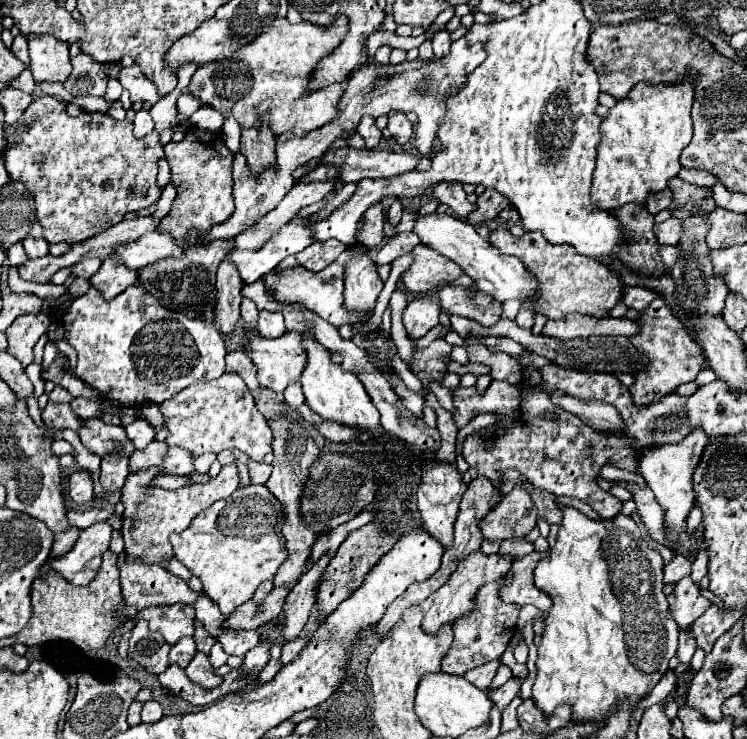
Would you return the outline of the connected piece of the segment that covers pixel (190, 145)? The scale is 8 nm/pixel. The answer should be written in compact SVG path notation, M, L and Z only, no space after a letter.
M189 128L185 140L179 144L169 142L165 146L165 154L171 166L171 184L177 188L177 198L171 212L159 222L157 232L169 234L183 248L191 248L211 230L211 226L225 222L231 216L231 210L235 210L231 176L233 154L219 134L199 128Z

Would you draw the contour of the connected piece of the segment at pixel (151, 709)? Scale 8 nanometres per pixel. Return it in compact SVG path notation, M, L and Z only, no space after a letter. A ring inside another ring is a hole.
M149 700L143 704L143 712L141 712L143 722L157 722L157 720L161 720L161 716L163 716L163 710L161 710L159 702Z

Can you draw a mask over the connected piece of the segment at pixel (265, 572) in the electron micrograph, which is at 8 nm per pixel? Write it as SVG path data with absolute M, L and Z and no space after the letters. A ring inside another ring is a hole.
M267 486L239 488L227 500L219 500L197 514L185 532L171 534L173 556L203 582L203 592L229 616L237 606L251 600L255 588L273 578L285 562L281 524L281 502Z

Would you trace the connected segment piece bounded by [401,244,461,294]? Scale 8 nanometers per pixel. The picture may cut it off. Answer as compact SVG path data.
M419 244L413 248L413 264L401 274L401 282L409 292L421 294L437 288L443 282L455 280L459 274L461 270L455 266L455 262Z

